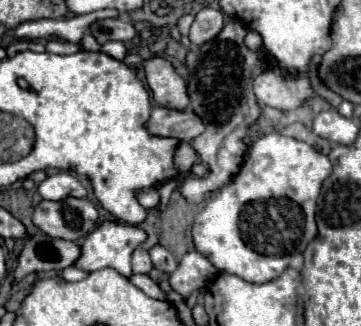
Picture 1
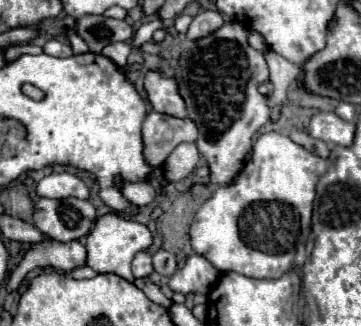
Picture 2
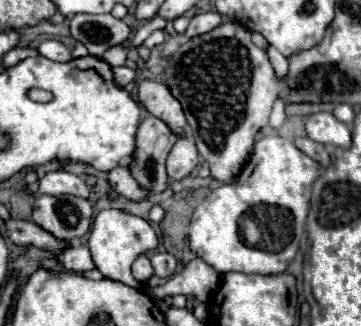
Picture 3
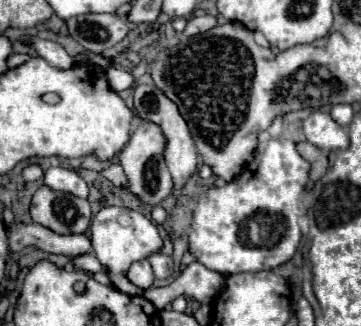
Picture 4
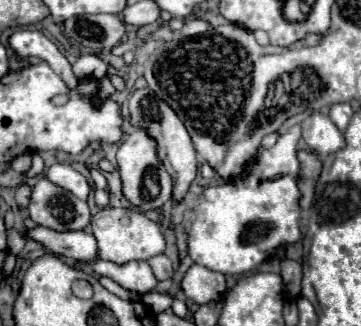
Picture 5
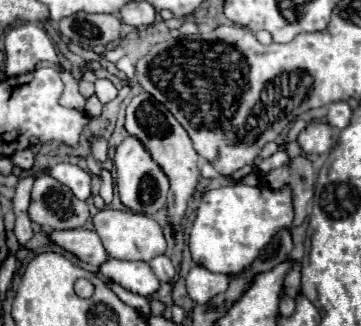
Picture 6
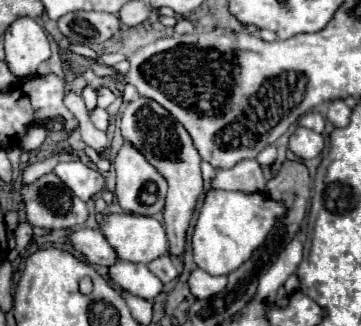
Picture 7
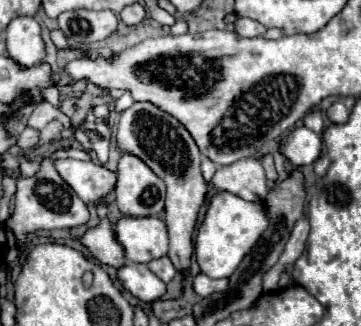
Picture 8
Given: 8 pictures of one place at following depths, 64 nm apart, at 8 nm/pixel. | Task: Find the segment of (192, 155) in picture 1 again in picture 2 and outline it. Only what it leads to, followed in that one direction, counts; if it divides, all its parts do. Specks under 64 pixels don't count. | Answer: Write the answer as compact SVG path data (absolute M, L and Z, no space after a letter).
M180 144L172 150L172 154L166 160L166 170L164 176L170 182L178 182L184 180L186 176L190 176L198 164L200 156L198 156L198 148L194 144Z

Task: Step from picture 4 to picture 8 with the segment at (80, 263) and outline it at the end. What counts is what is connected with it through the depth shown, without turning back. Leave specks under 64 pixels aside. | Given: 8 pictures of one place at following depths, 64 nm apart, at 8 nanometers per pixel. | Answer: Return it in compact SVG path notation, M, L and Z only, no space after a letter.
M126 262L122 268L118 268L118 280L124 290L146 304L160 300L166 292L166 284L156 274L152 274L146 264Z

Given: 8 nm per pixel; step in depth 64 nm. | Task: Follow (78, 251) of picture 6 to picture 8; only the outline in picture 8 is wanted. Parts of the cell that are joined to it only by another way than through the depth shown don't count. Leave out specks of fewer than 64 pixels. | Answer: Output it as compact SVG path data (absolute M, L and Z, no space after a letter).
M102 212L102 222L96 228L86 230L80 236L82 246L88 248L88 252L106 266L114 266L120 268L124 264L124 250L122 246L116 242L114 232L112 232L112 224L106 218L106 212Z

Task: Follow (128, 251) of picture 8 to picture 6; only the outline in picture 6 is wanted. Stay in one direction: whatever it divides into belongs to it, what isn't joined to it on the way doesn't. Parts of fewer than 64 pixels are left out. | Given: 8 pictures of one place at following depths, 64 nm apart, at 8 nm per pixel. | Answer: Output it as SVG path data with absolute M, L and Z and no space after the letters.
M104 208L100 210L94 218L94 230L100 236L104 250L108 252L108 258L116 260L152 260L158 254L164 254L166 250L166 238L162 234L162 228L156 220L152 220L146 214L136 214L130 210L114 210L114 208Z

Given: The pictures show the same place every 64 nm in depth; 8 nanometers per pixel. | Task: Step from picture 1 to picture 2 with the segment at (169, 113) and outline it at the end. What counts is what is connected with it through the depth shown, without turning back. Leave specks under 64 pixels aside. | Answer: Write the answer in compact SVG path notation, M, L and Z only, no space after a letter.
M152 110L144 120L142 136L146 144L144 148L146 162L158 168L156 172L152 172L148 182L158 186L164 180L160 166L180 142L194 142L198 138L198 126L190 118L176 118Z

